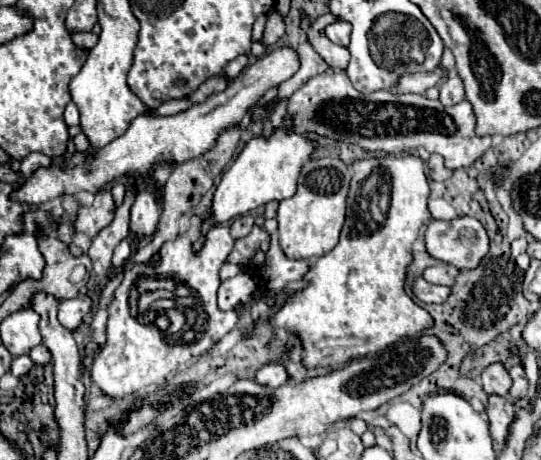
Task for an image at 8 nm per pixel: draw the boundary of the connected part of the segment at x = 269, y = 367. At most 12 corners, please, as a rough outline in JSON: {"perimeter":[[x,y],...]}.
{"perimeter":[[288,353],[258,369],[256,381],[280,387],[288,381]]}

